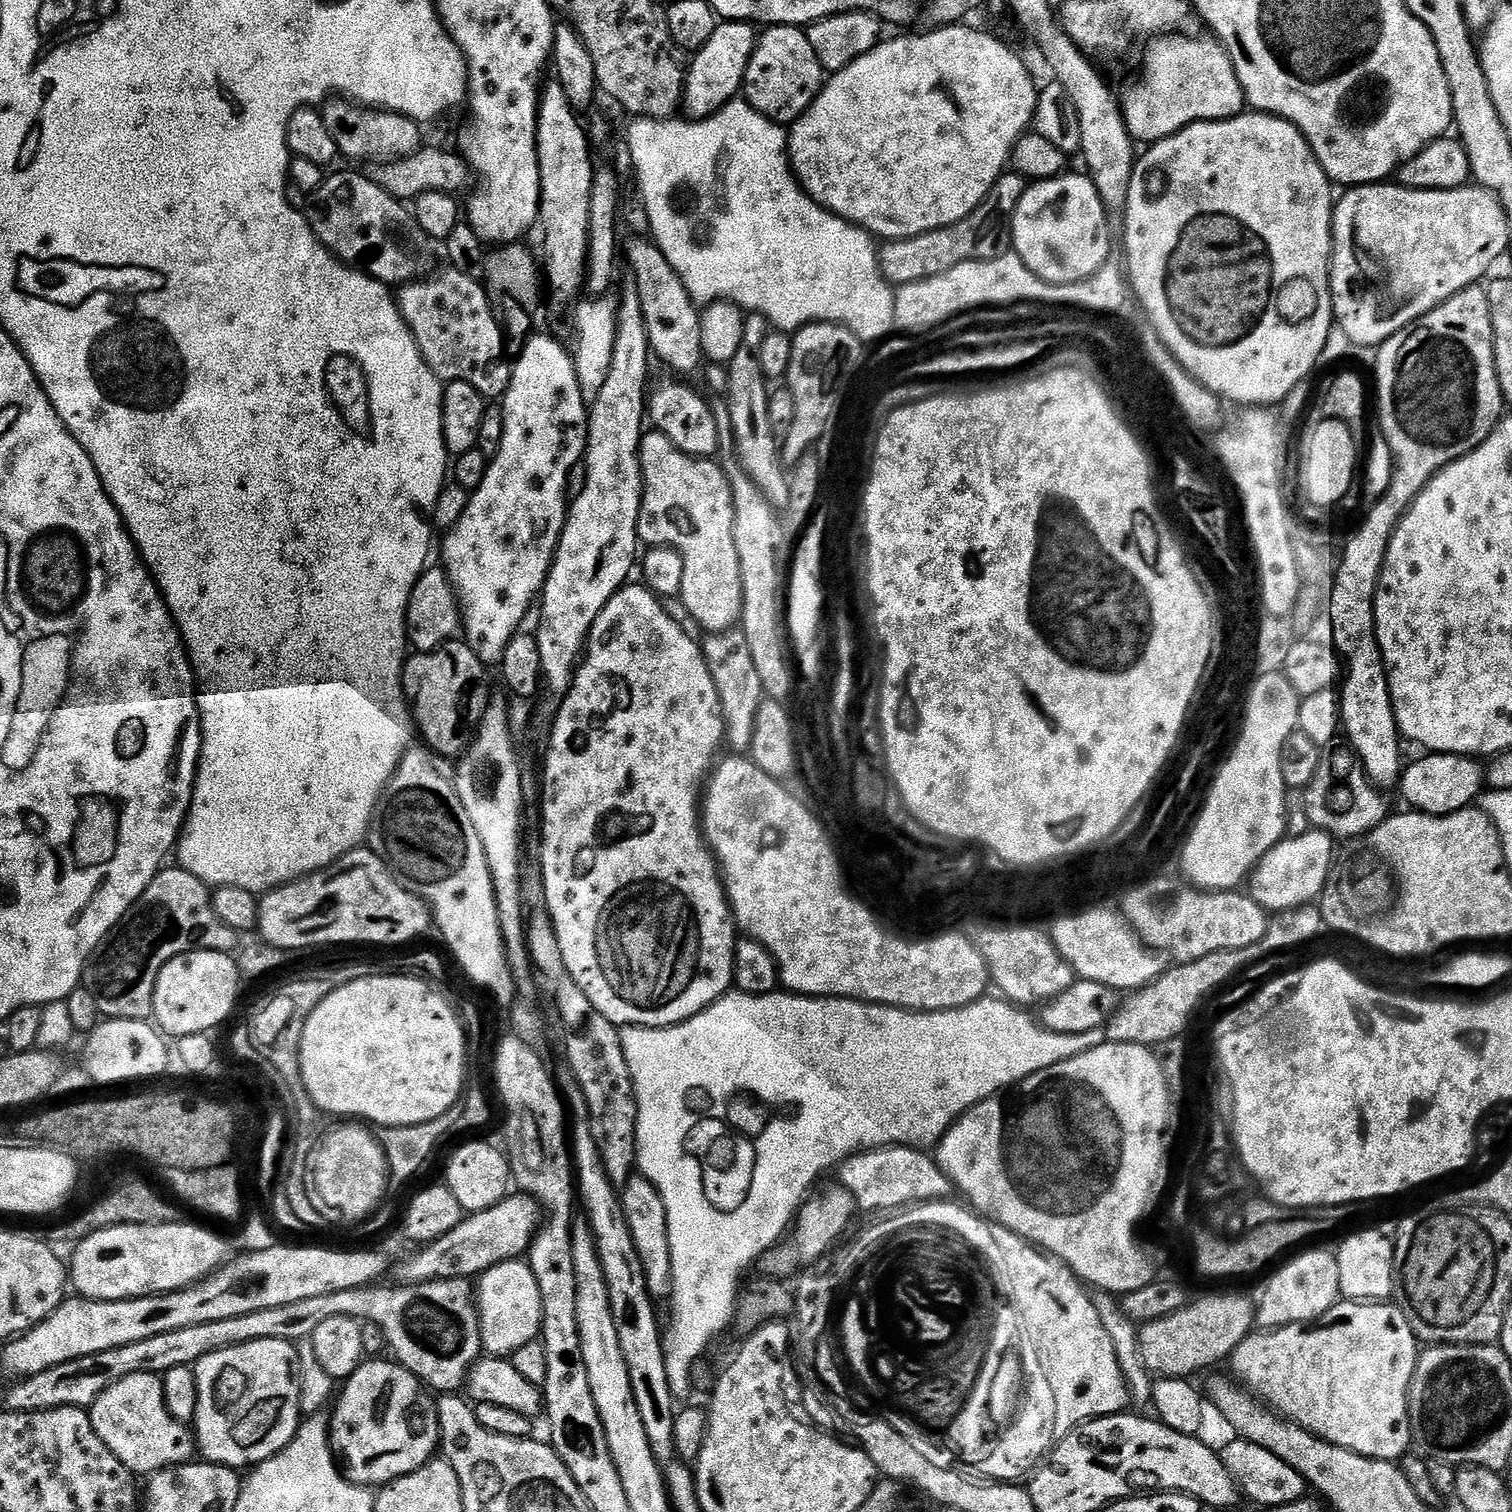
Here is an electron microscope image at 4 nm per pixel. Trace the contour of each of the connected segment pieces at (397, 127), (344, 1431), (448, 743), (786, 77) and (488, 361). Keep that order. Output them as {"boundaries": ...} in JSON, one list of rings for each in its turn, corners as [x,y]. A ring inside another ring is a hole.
{"boundaries":[[[[332,98],[323,105],[322,115],[330,138],[334,138],[337,153],[348,160],[369,160],[372,166],[395,164],[420,151],[421,125],[399,112],[386,112],[361,106],[343,98]]],[[[381,1358],[365,1359],[359,1366],[358,1370],[354,1370],[354,1374],[343,1381],[341,1390],[339,1389],[340,1401],[336,1404],[336,1409],[330,1412],[330,1443],[333,1453],[338,1457],[339,1463],[342,1465],[343,1471],[346,1473],[349,1480],[365,1486],[383,1486],[392,1480],[396,1480],[399,1476],[413,1472],[422,1465],[433,1459],[434,1453],[437,1451],[440,1442],[440,1423],[438,1422],[438,1414],[436,1413],[436,1405],[433,1397],[428,1397],[425,1385],[422,1383],[419,1376],[415,1376],[410,1370],[406,1370],[402,1365],[396,1363],[395,1359],[387,1358],[388,1360],[380,1360]]],[[[460,638],[449,640],[433,652],[416,652],[405,659],[404,698],[419,735],[424,735],[423,743],[437,757],[459,757],[473,739],[490,703],[487,671],[484,661]]],[[[768,26],[759,33],[756,49],[746,66],[743,99],[775,124],[791,126],[814,102],[826,83],[824,67],[810,46],[807,31],[800,26]]],[[[444,266],[441,272],[426,276],[405,282],[398,288],[400,317],[408,324],[408,329],[416,339],[421,358],[441,381],[470,382],[470,386],[474,386],[474,390],[478,390],[486,398],[503,397],[512,377],[512,364],[506,359],[504,334],[488,304],[483,283],[466,278],[466,274],[451,266]]]]}

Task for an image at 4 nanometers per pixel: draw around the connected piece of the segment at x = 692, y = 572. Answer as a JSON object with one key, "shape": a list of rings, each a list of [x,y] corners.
{"shape":[[[652,430],[641,435],[640,438],[640,472],[644,475],[644,495],[640,497],[640,521],[636,527],[639,539],[645,540],[648,546],[663,546],[672,548],[682,558],[684,565],[682,566],[682,590],[678,597],[679,603],[684,603],[684,608],[701,624],[705,629],[705,633],[724,632],[733,627],[732,624],[741,619],[744,610],[744,591],[742,590],[742,574],[740,573],[740,563],[738,562],[738,550],[734,546],[734,506],[732,505],[732,486],[729,477],[724,477],[724,472],[715,463],[712,458],[701,458],[699,456],[687,456],[682,450],[678,450],[674,446],[674,442],[670,442],[670,438],[666,438],[662,433]]]}

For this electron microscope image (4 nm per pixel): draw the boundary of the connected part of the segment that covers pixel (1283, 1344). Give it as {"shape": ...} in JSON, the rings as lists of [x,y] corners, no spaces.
{"shape":[[[1344,1300],[1315,1322],[1249,1332],[1233,1350],[1230,1365],[1236,1371],[1237,1381],[1247,1385],[1279,1415],[1302,1425],[1307,1432],[1359,1456],[1396,1462],[1413,1443],[1408,1417],[1408,1383],[1416,1369],[1417,1355],[1416,1335],[1399,1306],[1392,1302]]]}

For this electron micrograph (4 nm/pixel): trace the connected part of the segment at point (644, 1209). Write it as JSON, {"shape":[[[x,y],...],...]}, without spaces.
{"shape":[[[633,1174],[619,1193],[620,1205],[626,1218],[626,1226],[634,1238],[634,1246],[646,1276],[648,1292],[654,1298],[671,1297],[672,1263],[670,1262],[670,1238],[668,1237],[668,1219],[662,1194],[645,1176]]]}

